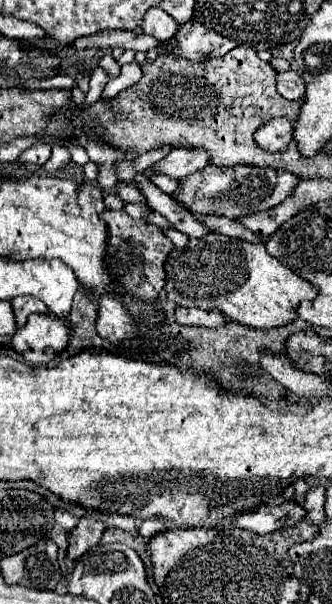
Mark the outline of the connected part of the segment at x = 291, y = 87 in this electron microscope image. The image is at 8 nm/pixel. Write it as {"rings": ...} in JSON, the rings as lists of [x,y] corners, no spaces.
{"rings":[[[280,71],[276,75],[276,89],[282,97],[294,101],[294,99],[300,99],[306,91],[306,83],[304,79],[296,73],[296,71]]]}

